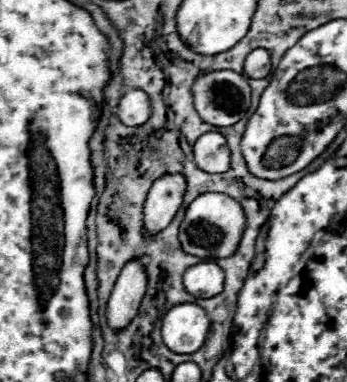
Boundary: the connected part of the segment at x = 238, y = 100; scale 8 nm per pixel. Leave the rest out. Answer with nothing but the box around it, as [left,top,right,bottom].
[193,70,251,128]

